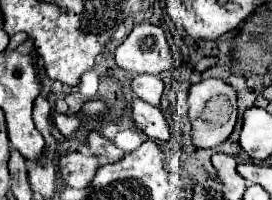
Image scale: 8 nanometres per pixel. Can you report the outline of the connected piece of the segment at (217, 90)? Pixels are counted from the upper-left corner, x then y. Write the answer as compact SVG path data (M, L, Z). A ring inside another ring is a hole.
M206 79L198 85L192 85L188 91L188 117L192 121L192 145L198 149L214 149L226 141L236 125L236 91L220 79ZM200 141L200 143L198 143Z

